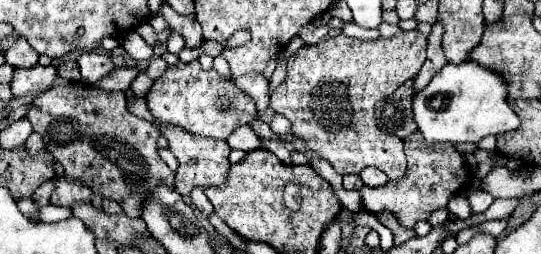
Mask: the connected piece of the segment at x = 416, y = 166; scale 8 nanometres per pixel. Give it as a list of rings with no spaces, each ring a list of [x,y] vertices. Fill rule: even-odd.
[[[408,137],[404,139],[404,151],[408,157],[408,171],[398,181],[388,181],[382,187],[362,187],[362,205],[370,213],[390,211],[398,223],[406,229],[412,229],[418,221],[426,221],[432,211],[446,207],[448,199],[468,187],[470,171],[464,169],[464,155],[456,153],[452,143],[435,143],[430,147],[424,143],[424,137]]]

